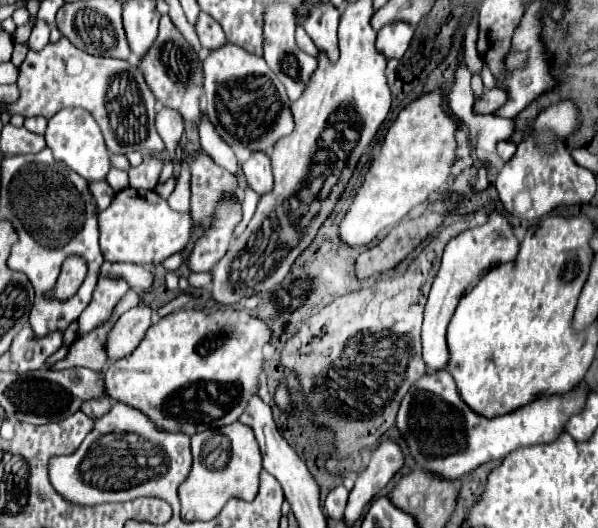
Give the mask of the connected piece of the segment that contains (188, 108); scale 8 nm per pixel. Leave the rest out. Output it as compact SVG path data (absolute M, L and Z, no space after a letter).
M170 16L160 18L160 30L156 36L156 42L152 44L152 50L144 54L142 60L138 60L138 68L146 78L148 88L156 96L156 100L162 106L174 108L182 114L186 122L198 124L200 120L200 90L202 90L202 64L196 58L194 50L188 46L188 42L182 38L182 34L172 24Z

